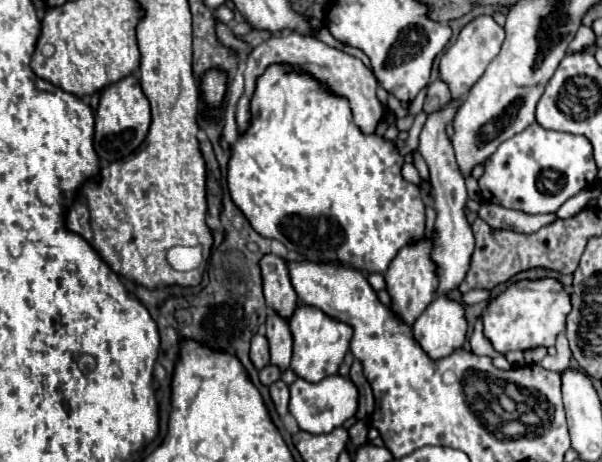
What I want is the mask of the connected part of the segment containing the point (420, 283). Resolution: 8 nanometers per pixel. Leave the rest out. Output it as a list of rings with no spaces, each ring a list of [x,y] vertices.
[[[429,239],[407,245],[397,253],[395,261],[389,265],[389,271],[385,273],[387,293],[391,295],[391,311],[405,325],[413,325],[415,319],[419,317],[419,313],[423,313],[423,309],[435,299],[437,273],[435,273],[435,265],[429,259],[429,253],[431,253],[431,241]]]

